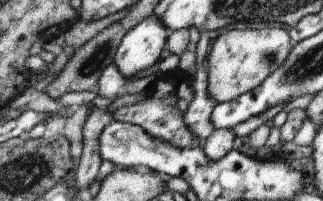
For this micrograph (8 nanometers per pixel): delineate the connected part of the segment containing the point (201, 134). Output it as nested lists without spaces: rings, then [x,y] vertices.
[[[201,30],[195,49],[195,72],[192,80],[194,95],[192,95],[191,104],[187,107],[187,112],[184,113],[184,121],[187,122],[188,129],[192,129],[192,133],[196,135],[196,141],[200,141],[200,146],[203,145],[206,137],[215,131],[214,123],[210,121],[210,115],[212,115],[212,109],[216,103],[206,93],[208,81],[206,81],[206,69],[202,65],[208,41],[208,32]]]

